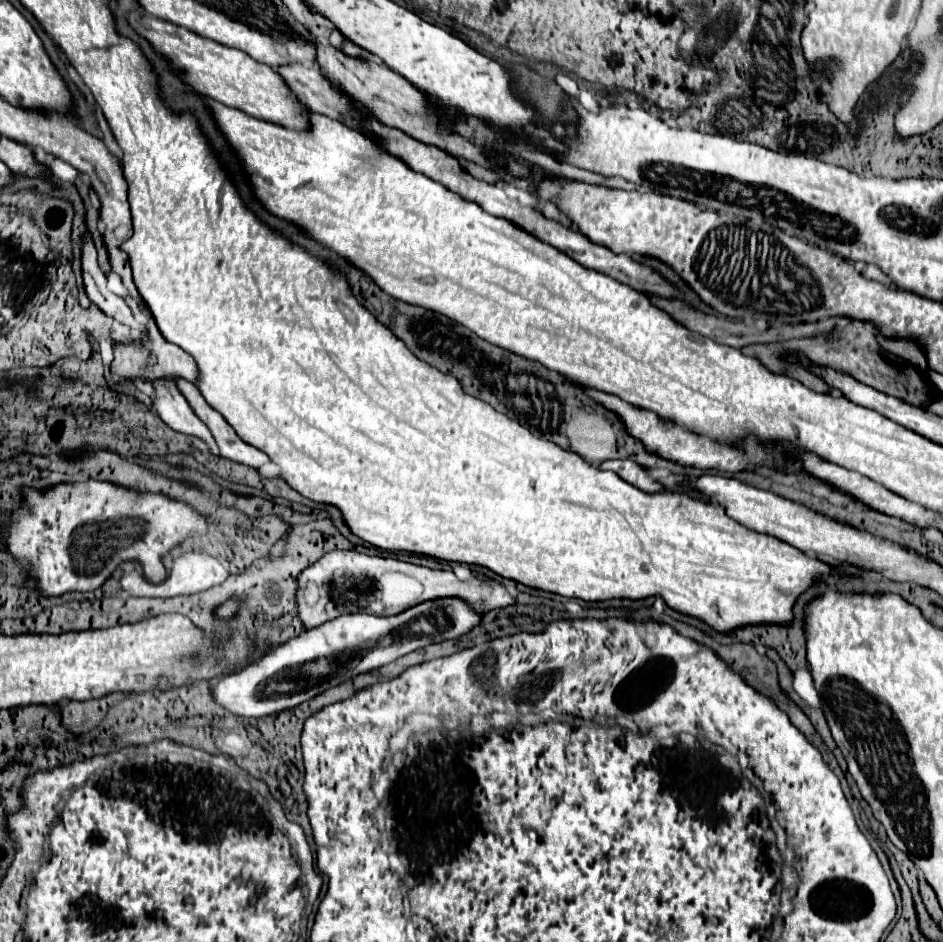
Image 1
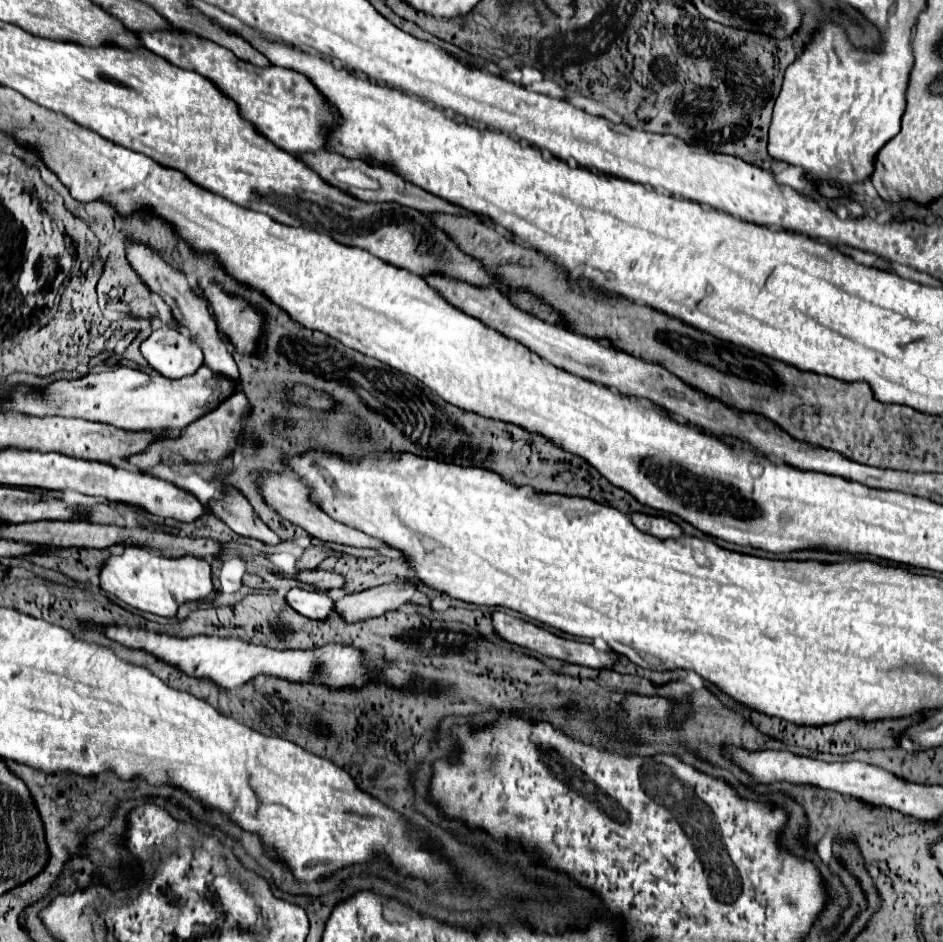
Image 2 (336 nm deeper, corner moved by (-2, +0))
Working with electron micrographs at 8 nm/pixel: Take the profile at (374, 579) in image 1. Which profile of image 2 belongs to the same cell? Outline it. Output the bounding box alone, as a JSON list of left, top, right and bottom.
[493,612,615,670]

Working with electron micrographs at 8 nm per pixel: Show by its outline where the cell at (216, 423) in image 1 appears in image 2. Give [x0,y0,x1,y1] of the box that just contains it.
[261,472,387,548]

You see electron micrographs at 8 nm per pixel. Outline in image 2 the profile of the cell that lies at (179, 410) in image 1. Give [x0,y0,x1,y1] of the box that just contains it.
[209,490,281,546]

